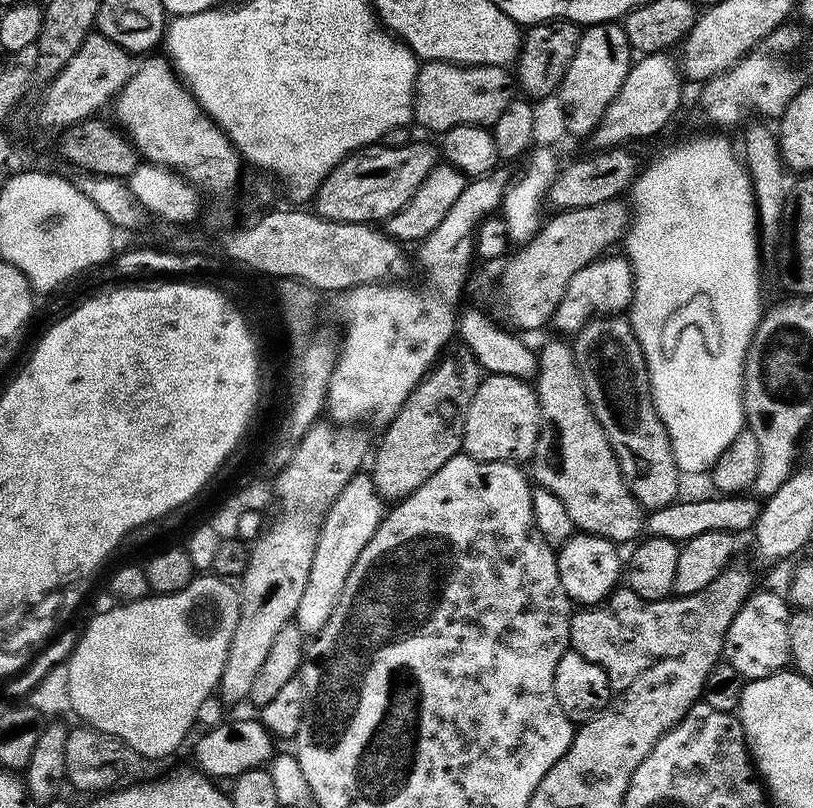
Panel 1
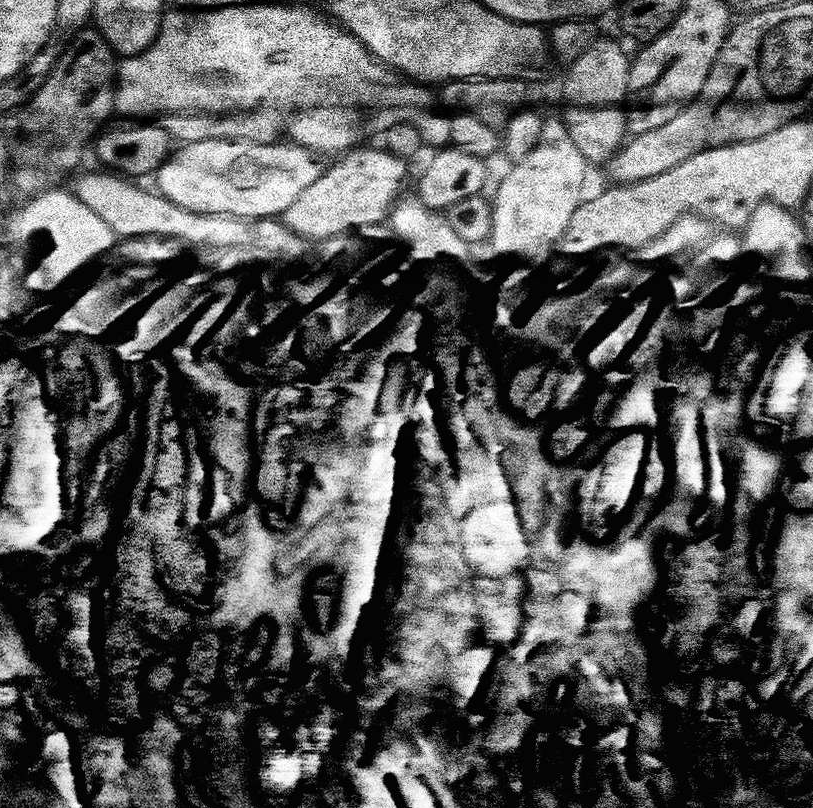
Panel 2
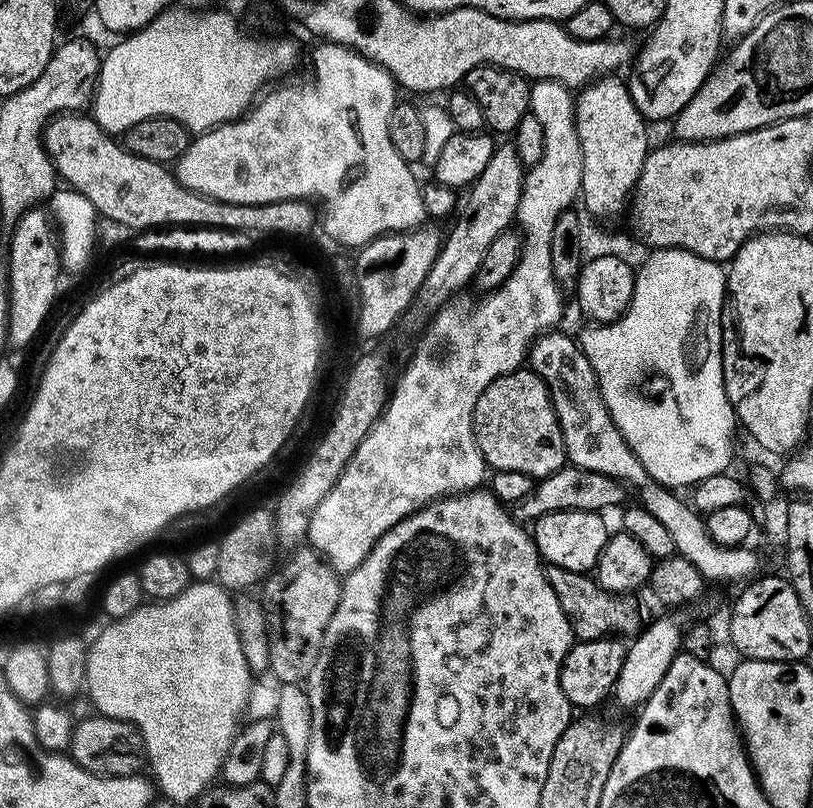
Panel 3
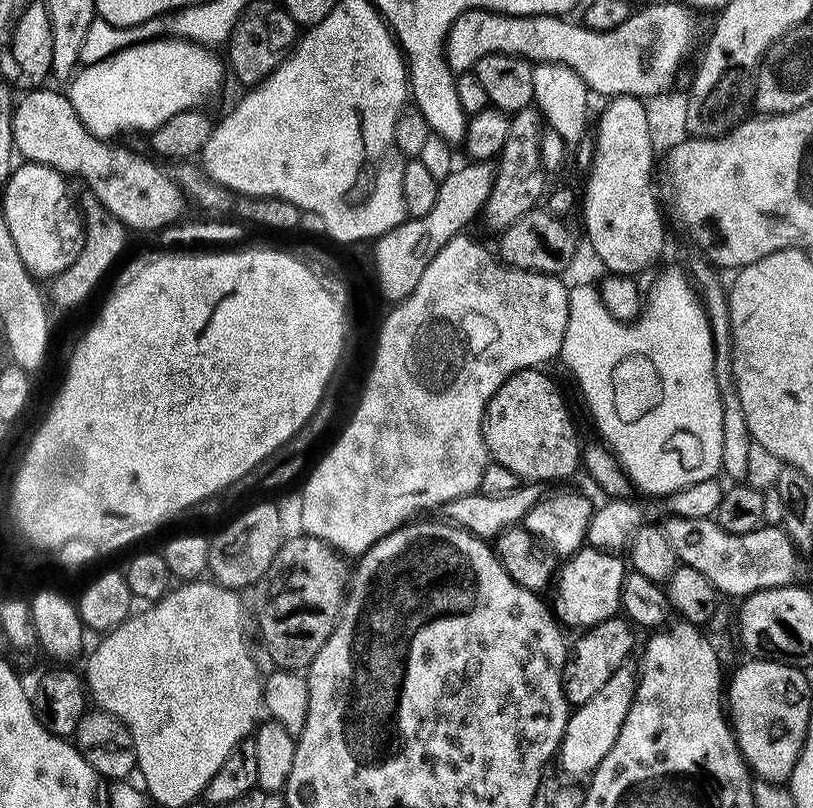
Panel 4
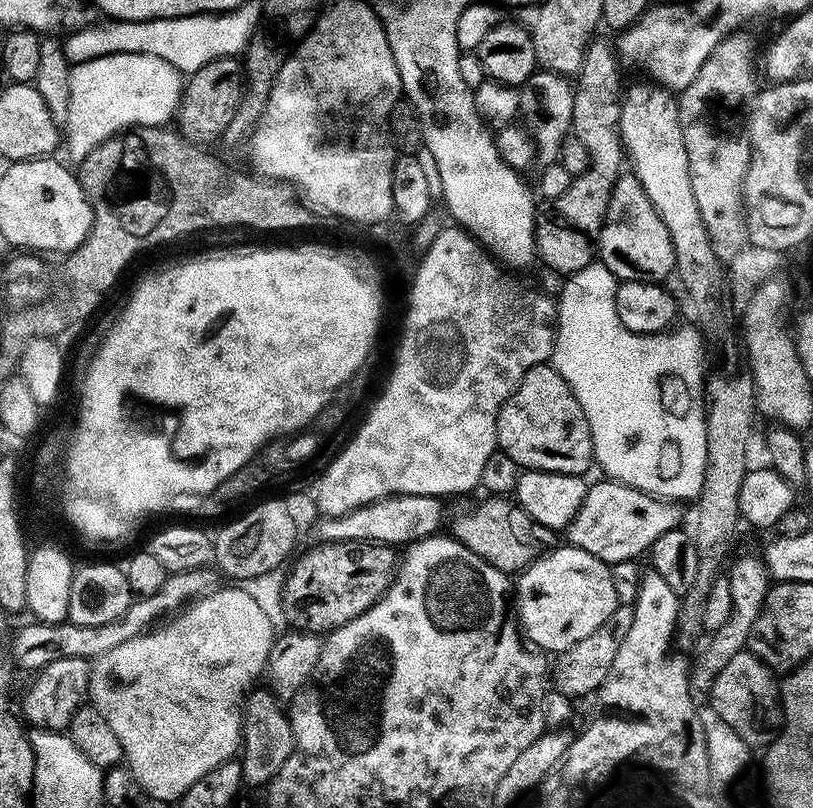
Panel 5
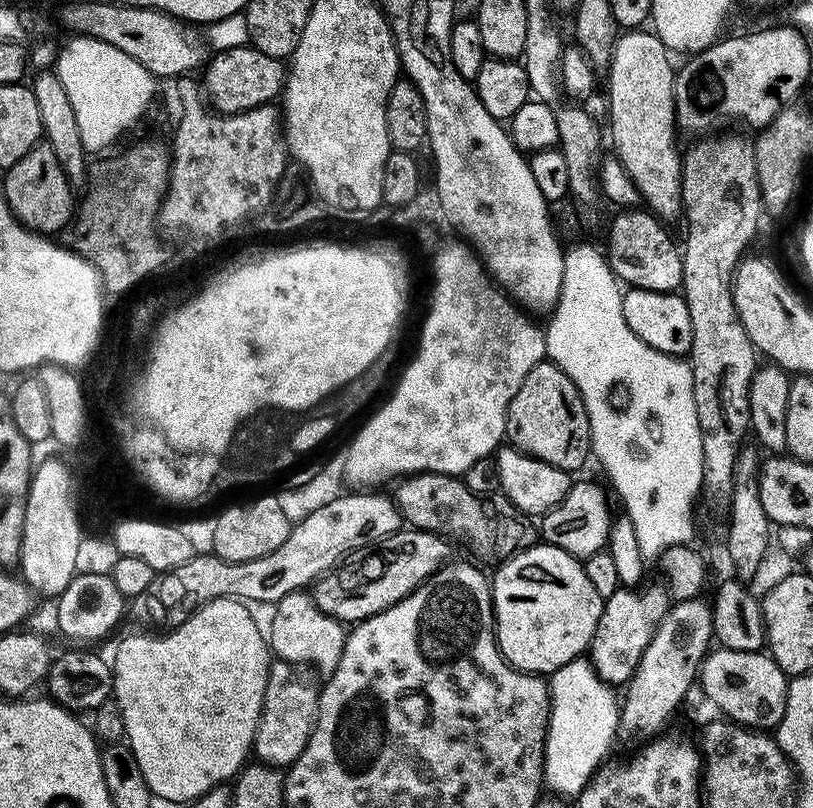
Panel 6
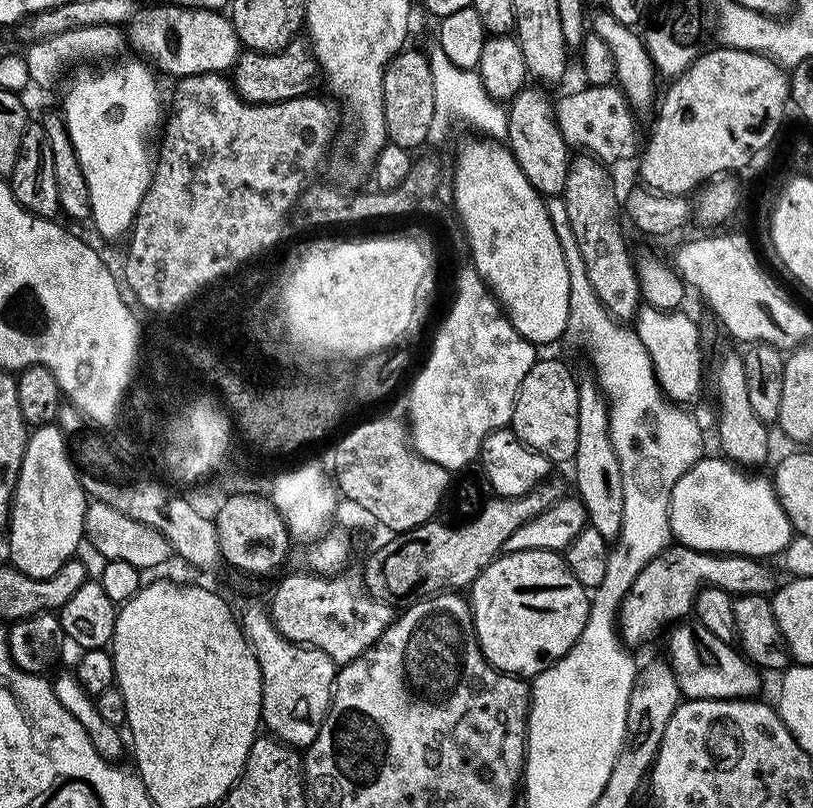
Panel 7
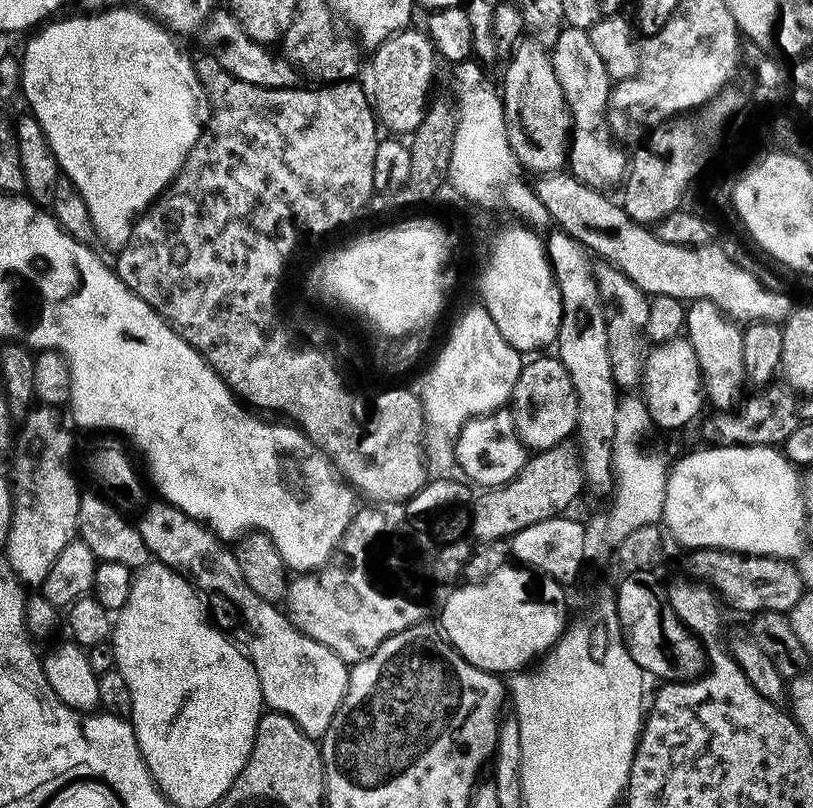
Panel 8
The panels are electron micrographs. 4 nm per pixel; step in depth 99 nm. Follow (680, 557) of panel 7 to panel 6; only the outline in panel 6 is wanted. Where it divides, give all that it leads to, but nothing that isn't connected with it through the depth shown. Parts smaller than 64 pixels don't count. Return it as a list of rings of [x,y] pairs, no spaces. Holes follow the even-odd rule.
[[[663,583],[643,588],[637,590],[621,586],[614,594],[604,597],[602,618],[598,618],[598,630],[594,630],[590,645],[590,663],[596,673],[613,686],[627,685],[632,679],[660,619],[670,607],[670,593]]]

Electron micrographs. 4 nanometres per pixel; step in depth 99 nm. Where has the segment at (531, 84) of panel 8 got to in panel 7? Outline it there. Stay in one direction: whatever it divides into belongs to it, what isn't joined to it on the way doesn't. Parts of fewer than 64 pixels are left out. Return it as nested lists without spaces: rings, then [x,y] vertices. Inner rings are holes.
[[[525,87],[509,103],[506,144],[536,192],[547,198],[561,195],[564,191],[570,163],[570,147],[554,121],[551,99],[548,100],[542,91],[532,87]]]

